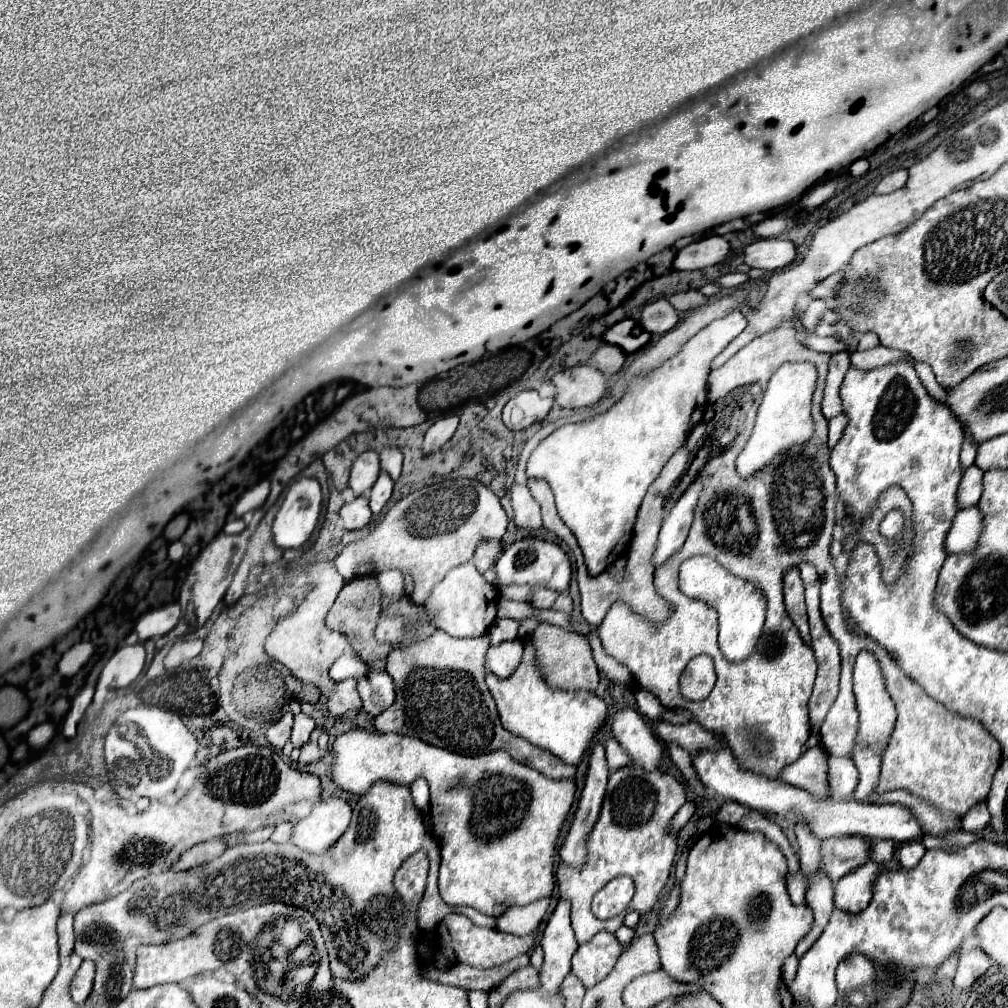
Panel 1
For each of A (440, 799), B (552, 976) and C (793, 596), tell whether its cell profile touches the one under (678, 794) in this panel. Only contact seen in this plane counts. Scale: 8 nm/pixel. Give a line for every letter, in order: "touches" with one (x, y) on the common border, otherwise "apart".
A: touches (555, 877)
B: touches (570, 920)
C: apart

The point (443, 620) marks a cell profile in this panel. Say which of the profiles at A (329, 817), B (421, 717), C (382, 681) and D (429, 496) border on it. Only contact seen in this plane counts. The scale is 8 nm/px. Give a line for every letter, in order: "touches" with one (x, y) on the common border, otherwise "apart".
A: apart
B: touches (460, 637)
C: apart
D: touches (445, 576)

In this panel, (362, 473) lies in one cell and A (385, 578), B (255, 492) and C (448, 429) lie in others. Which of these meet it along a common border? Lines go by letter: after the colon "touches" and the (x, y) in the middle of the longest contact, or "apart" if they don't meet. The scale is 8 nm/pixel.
A: apart
B: apart
C: apart

